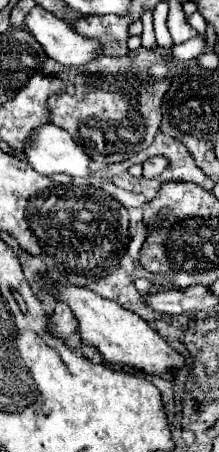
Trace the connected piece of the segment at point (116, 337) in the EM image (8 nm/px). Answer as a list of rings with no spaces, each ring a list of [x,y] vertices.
[[[68,284],[56,286],[56,298],[72,308],[78,320],[80,338],[96,346],[96,350],[108,364],[122,368],[136,368],[156,376],[168,376],[168,372],[176,372],[184,364],[184,358],[178,352],[174,352],[168,346],[168,342],[148,322],[144,322],[138,314],[122,308],[120,304],[100,298],[98,294],[86,288],[76,288]]]

